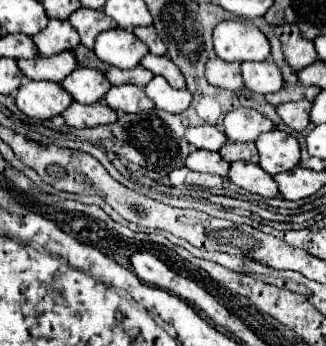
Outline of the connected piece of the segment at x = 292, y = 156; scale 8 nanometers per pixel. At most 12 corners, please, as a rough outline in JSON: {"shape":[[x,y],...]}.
{"shape":[[281,130],[255,140],[259,166],[275,176],[299,164],[299,142]]}

